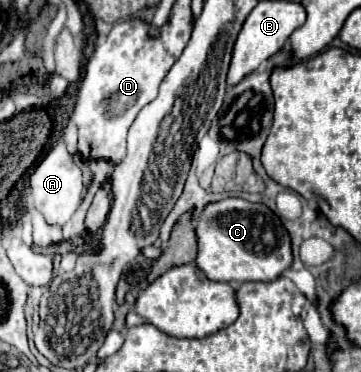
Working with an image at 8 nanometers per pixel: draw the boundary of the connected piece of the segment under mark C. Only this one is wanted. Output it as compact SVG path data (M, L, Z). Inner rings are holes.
M223 199L207 203L195 223L197 235L197 267L211 281L247 283L247 281L273 281L289 269L291 241L281 225L281 219L265 205L249 203L245 199Z

